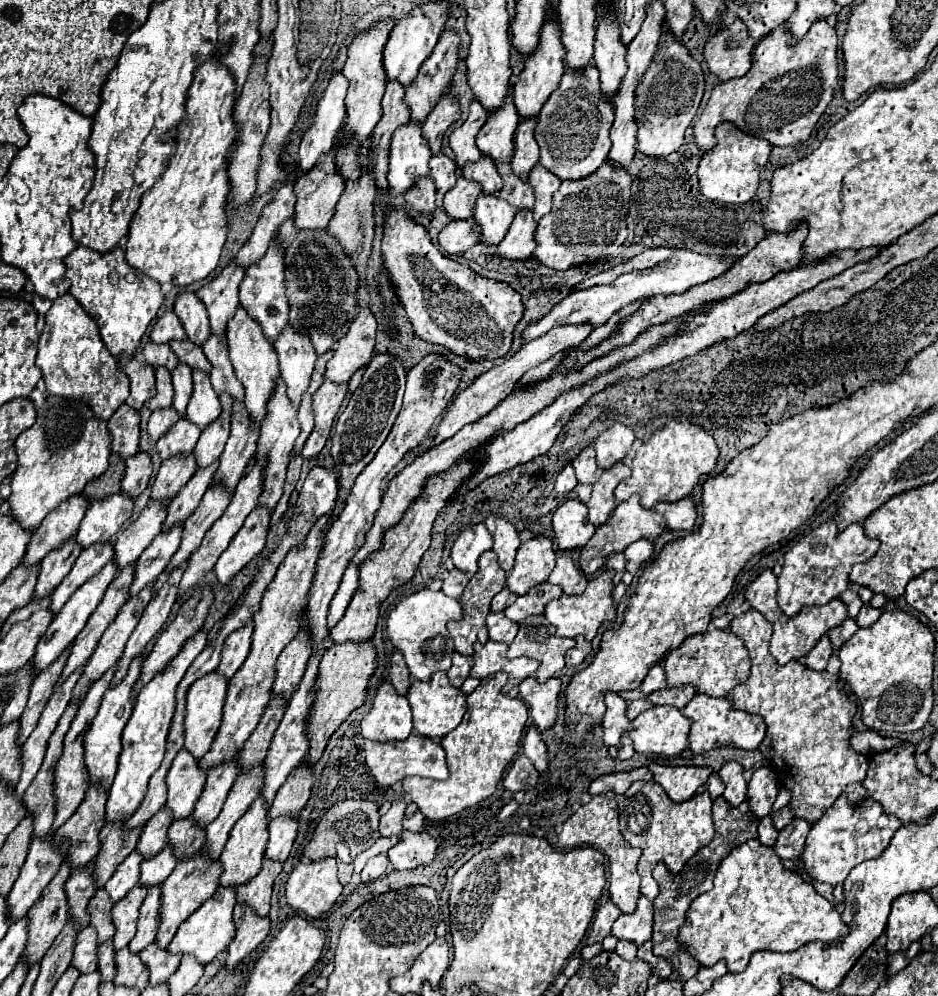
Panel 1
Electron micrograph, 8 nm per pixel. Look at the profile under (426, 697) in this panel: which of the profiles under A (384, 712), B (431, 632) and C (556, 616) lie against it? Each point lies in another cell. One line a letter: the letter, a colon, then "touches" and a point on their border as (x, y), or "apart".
A: touches (411, 712)
B: touches (430, 676)
C: apart

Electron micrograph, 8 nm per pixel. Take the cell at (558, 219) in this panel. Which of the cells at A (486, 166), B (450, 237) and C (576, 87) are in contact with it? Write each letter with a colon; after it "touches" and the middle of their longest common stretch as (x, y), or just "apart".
A: apart
B: apart
C: touches (587, 175)

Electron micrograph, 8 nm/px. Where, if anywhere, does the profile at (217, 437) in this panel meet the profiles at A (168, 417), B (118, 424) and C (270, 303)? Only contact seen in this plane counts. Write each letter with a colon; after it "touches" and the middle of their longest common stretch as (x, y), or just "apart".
A: apart
B: apart
C: apart

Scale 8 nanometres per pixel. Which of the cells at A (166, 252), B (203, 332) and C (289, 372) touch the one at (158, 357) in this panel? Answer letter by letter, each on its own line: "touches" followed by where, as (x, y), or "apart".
A: apart
B: apart
C: apart

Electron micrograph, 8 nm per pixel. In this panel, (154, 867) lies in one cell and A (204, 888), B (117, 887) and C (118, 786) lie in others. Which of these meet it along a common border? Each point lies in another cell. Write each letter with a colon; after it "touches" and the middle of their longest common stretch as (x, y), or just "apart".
A: touches (170, 874)
B: touches (138, 871)
C: apart

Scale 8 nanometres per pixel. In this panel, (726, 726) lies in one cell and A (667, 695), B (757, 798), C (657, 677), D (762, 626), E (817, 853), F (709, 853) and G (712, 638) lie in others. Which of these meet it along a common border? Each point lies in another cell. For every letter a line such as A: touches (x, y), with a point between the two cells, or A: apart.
A: touches (689, 701)
B: apart
C: apart
D: touches (749, 712)
E: apart
F: apart
G: touches (711, 695)

